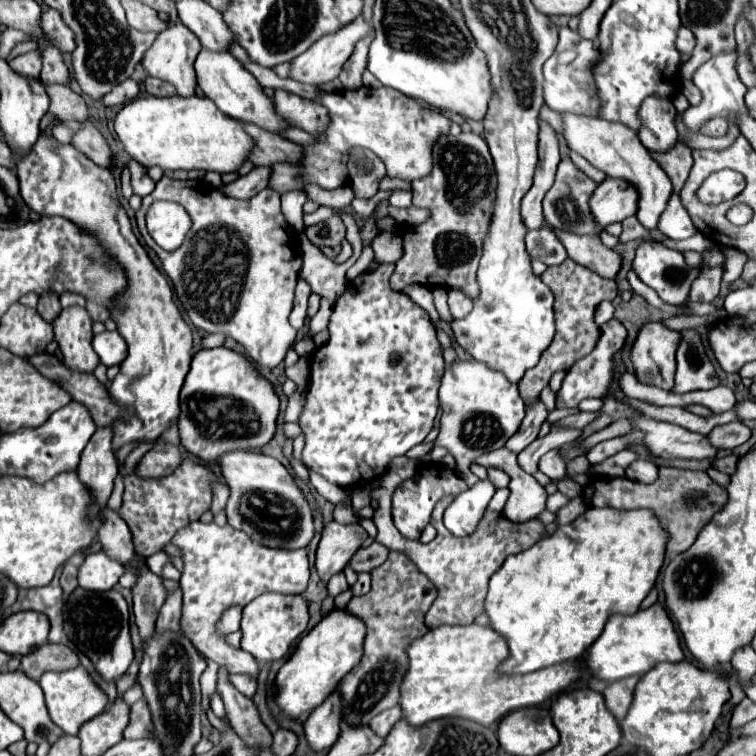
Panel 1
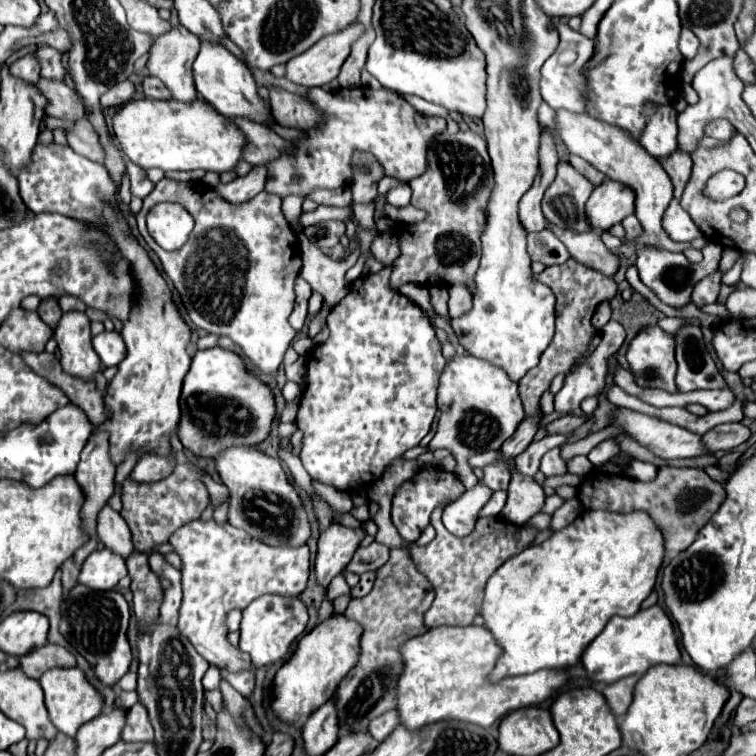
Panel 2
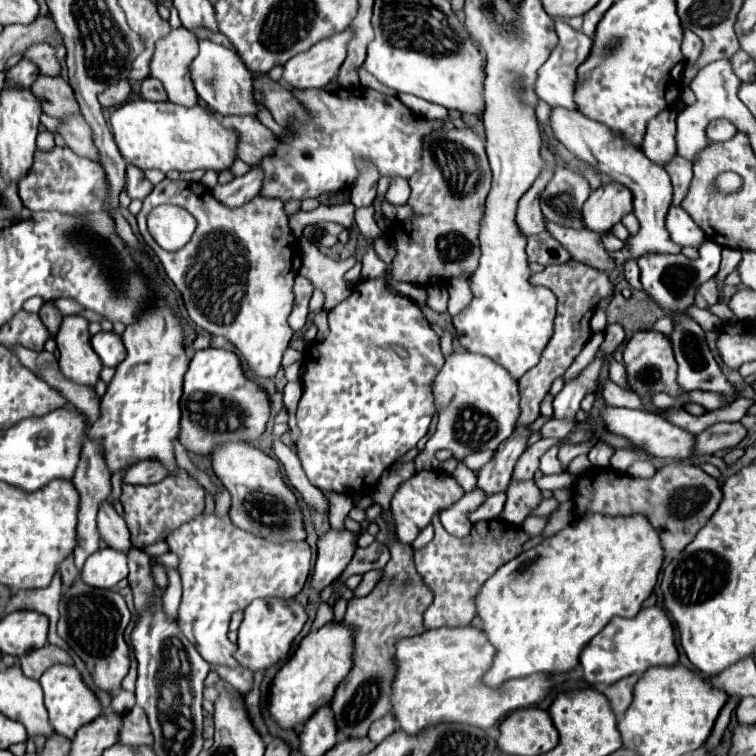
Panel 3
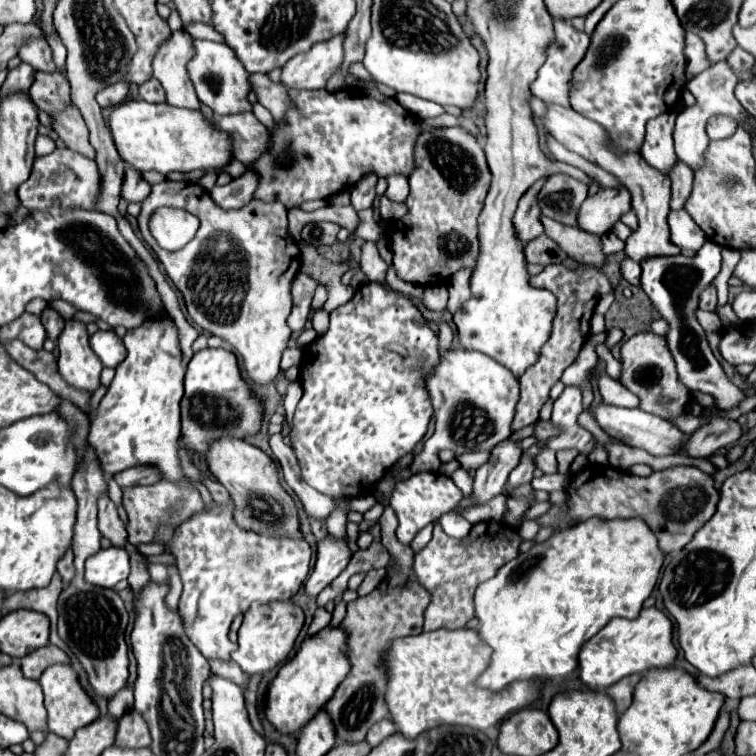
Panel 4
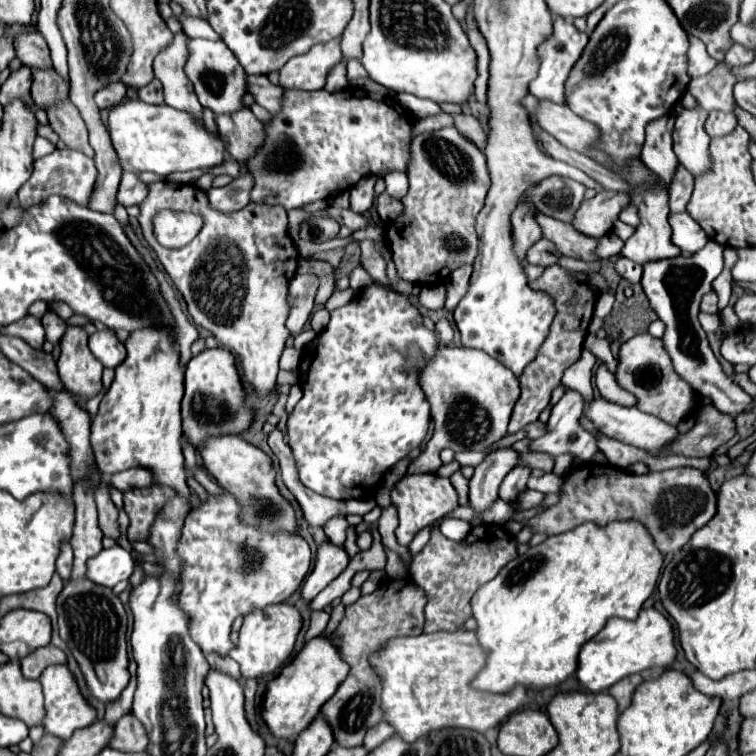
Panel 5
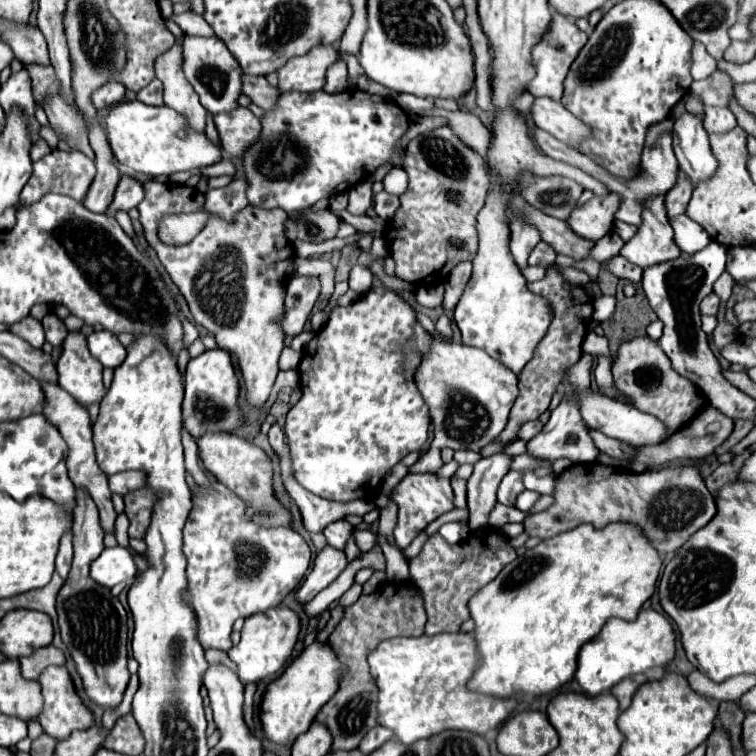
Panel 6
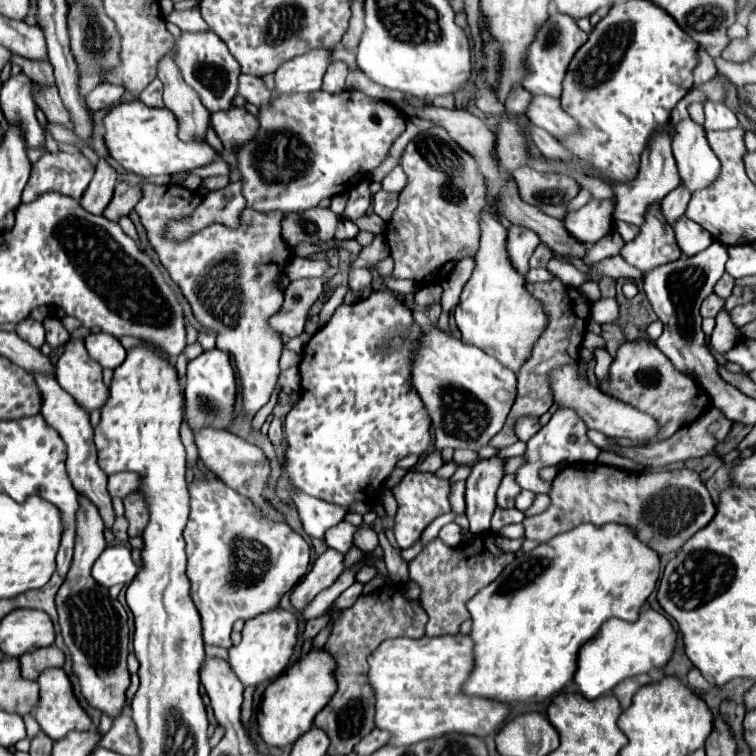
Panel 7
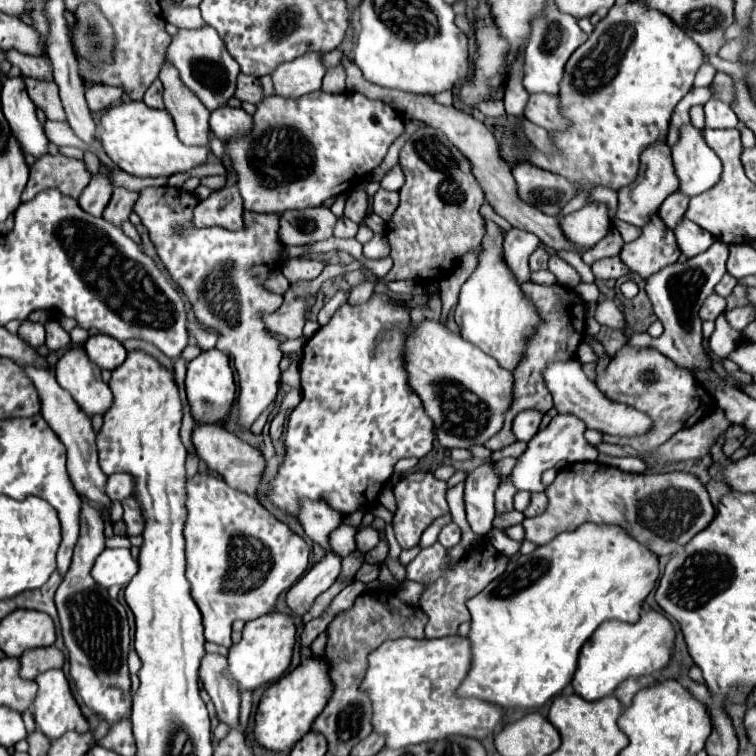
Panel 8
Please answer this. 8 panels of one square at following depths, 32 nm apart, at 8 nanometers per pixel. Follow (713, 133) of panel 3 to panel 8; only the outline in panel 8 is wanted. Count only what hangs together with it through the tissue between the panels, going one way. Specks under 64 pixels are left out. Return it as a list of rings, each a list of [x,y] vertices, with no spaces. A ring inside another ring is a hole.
[[[708,100],[704,104],[704,112],[706,112],[706,128],[726,130],[726,128],[738,126],[738,118],[736,118],[734,110],[728,104],[724,104],[722,100]]]

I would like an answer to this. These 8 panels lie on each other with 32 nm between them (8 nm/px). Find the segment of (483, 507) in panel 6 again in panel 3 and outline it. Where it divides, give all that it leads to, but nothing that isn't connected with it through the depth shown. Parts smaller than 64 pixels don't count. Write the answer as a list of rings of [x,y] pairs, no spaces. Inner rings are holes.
[[[516,428],[514,434],[504,440],[498,450],[496,456],[492,458],[492,462],[488,462],[480,474],[478,474],[478,488],[482,488],[488,496],[496,494],[496,492],[504,492],[510,484],[512,478],[512,468],[518,460],[518,456],[526,450],[526,442],[530,438],[530,428]]]

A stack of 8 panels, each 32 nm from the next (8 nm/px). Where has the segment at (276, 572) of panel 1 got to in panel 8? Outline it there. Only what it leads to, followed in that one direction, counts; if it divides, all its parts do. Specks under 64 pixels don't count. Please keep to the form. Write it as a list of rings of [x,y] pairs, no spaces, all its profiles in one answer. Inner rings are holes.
[[[196,474],[186,482],[186,492],[186,578],[202,612],[206,642],[228,648],[232,622],[272,612],[278,596],[306,572],[310,548],[284,522],[272,518],[260,502],[236,492],[220,476]]]

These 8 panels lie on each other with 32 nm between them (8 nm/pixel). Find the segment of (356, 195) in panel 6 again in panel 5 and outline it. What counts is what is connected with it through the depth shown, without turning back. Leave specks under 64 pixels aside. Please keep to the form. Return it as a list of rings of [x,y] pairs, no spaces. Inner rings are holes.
[[[368,176],[364,180],[360,180],[360,184],[352,186],[350,190],[350,208],[358,214],[366,212],[372,208],[374,202],[374,184],[376,184],[376,176]]]

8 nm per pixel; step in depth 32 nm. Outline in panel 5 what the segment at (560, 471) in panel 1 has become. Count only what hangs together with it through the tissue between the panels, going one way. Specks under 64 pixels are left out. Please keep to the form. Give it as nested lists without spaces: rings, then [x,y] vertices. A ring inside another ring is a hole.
[[[522,454],[520,456],[520,464],[530,464],[532,469],[544,470],[544,472],[552,472],[554,468],[554,458],[552,456],[540,456],[540,454]]]

